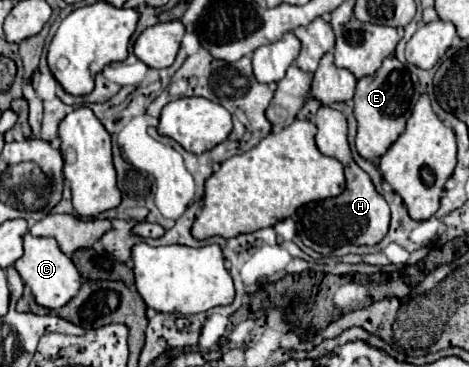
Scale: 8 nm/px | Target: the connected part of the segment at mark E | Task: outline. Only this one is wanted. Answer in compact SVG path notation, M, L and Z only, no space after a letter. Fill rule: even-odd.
M394 55L386 57L382 67L372 77L368 75L358 79L356 95L354 95L354 117L358 121L356 149L364 159L376 163L388 151L388 147L400 137L412 113L414 95L416 91L410 73Z

